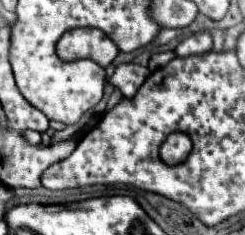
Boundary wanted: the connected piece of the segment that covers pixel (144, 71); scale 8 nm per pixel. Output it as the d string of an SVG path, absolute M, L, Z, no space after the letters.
M122 63L116 67L114 75L110 77L110 83L114 87L118 87L124 97L130 99L130 97L134 97L134 93L142 85L142 81L146 81L148 75L150 75L148 67L142 67L138 63Z

